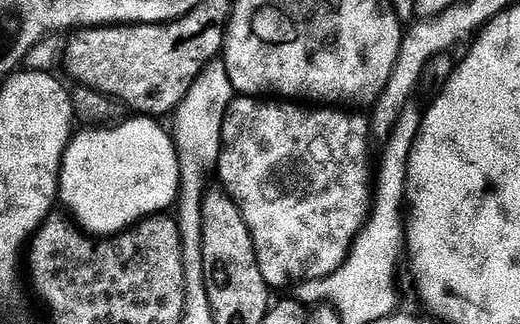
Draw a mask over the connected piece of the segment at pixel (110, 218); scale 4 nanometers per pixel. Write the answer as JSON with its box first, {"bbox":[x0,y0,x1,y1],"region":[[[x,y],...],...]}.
{"bbox":[59,115,180,239],"region":[[[135,115],[130,119],[124,120],[116,127],[106,130],[93,130],[89,127],[84,128],[83,133],[76,132],[71,138],[71,144],[67,147],[67,153],[63,156],[63,170],[59,173],[59,197],[65,204],[71,208],[70,216],[74,218],[76,222],[84,230],[93,234],[96,238],[102,239],[104,237],[114,237],[116,233],[126,233],[128,229],[139,224],[140,221],[154,217],[156,215],[163,215],[168,212],[176,204],[179,195],[180,180],[179,180],[179,155],[175,148],[175,142],[172,134],[162,129],[160,122],[156,118],[148,117],[146,115]]]}

